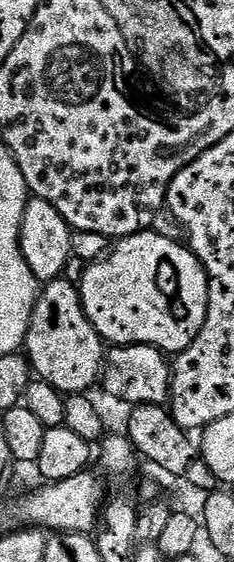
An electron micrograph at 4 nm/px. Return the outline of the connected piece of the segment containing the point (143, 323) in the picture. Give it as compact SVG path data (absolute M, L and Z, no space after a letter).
M143 231L123 237L102 260L85 266L80 284L82 306L103 342L111 346L151 345L161 349L163 354L177 355L193 343L200 327L204 327L210 302L210 280L185 244L177 245L172 238L154 232Z

